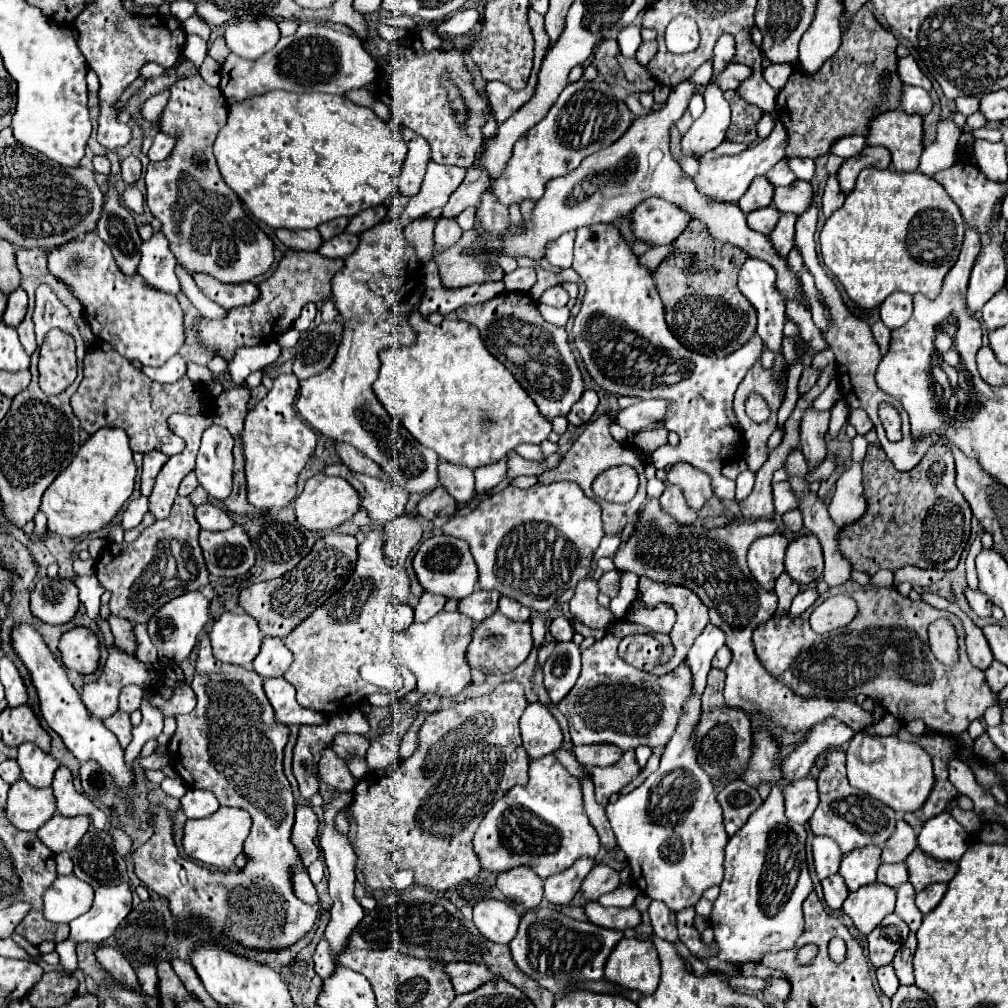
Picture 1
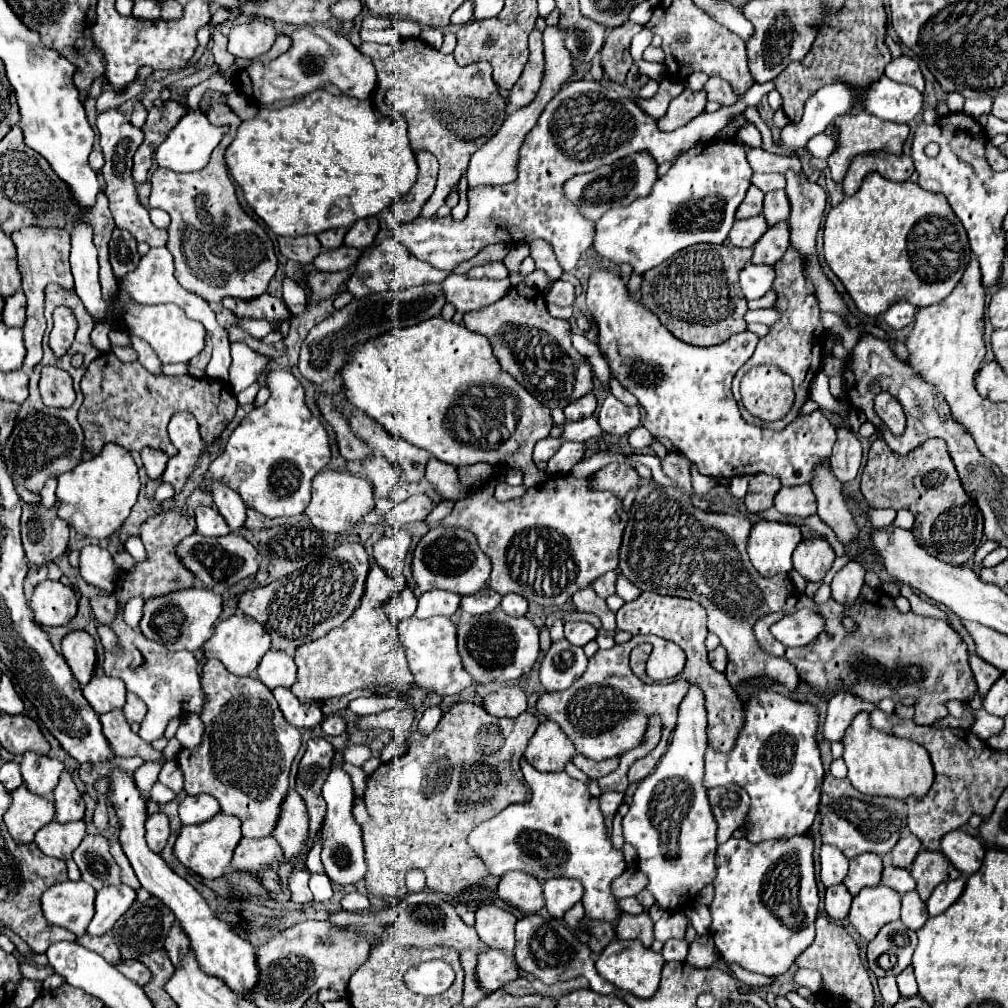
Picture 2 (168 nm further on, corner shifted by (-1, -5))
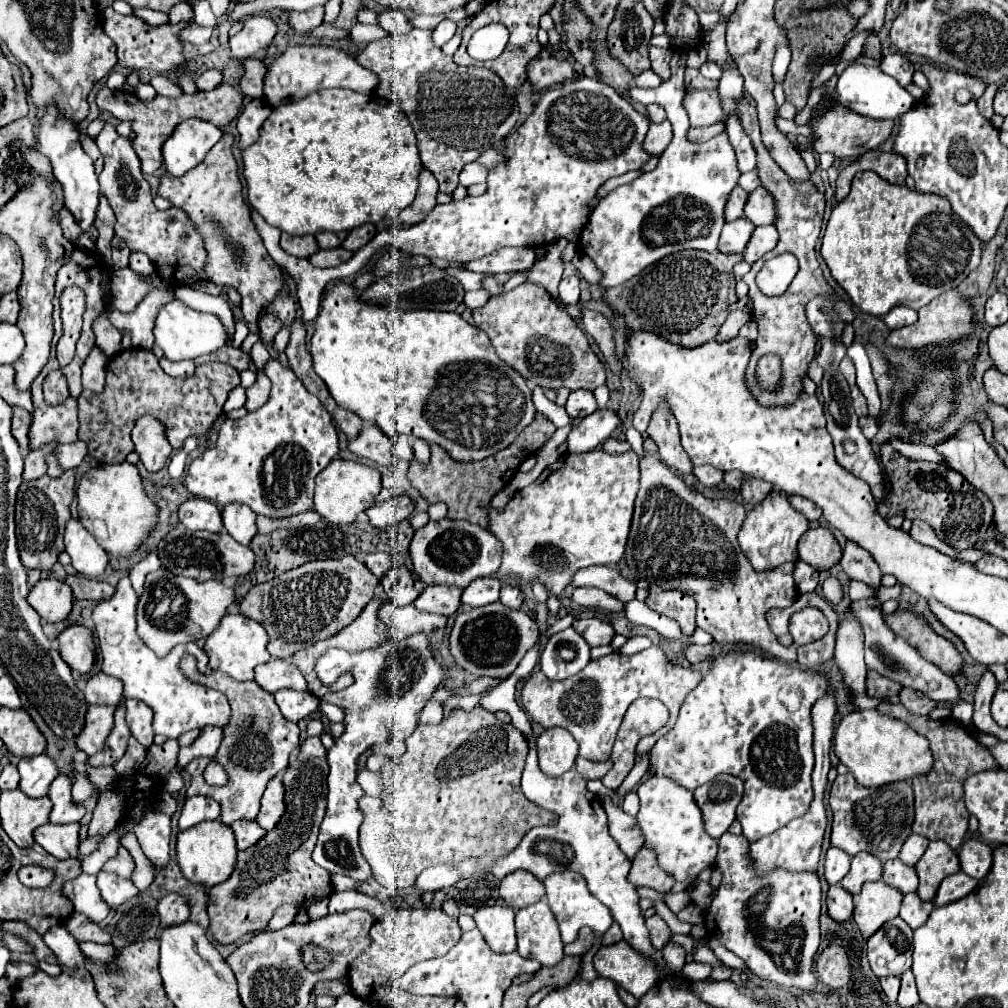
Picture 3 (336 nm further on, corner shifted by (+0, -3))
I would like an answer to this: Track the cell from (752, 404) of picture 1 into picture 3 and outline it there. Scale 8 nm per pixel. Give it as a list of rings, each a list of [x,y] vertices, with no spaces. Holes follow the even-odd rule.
[[[764,357],[764,361],[758,363],[758,381],[770,389],[780,383],[780,361],[776,361],[776,357]]]

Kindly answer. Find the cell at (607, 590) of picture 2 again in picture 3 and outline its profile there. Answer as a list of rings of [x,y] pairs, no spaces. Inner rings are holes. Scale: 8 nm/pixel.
[[[586,567],[580,569],[574,579],[574,587],[600,587],[608,595],[620,599],[622,603],[628,603],[636,597],[636,583],[624,579],[616,569],[612,567]]]

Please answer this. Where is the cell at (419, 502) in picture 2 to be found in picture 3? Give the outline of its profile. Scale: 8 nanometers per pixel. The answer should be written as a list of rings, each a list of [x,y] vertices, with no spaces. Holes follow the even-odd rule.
[[[398,495],[388,501],[374,503],[372,507],[368,507],[366,515],[374,527],[386,527],[408,519],[412,511],[414,511],[414,501],[410,499],[410,495]]]

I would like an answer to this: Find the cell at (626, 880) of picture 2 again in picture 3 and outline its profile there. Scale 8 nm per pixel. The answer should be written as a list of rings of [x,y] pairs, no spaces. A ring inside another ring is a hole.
[[[646,845],[634,857],[628,879],[636,887],[644,885],[644,887],[652,887],[654,891],[660,891],[660,893],[668,893],[674,887],[674,883],[676,883],[670,873],[660,869],[656,853],[650,847],[646,847]]]

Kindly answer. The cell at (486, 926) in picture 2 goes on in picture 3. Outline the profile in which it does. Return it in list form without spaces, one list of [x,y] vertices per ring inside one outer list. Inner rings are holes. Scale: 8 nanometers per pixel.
[[[480,907],[472,917],[482,937],[496,953],[510,953],[516,949],[514,911],[510,907]]]

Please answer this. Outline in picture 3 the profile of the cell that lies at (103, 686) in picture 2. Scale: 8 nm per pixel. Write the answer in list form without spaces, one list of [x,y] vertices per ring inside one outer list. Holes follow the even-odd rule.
[[[100,671],[88,679],[84,697],[88,705],[118,705],[122,701],[120,679],[114,679]]]

